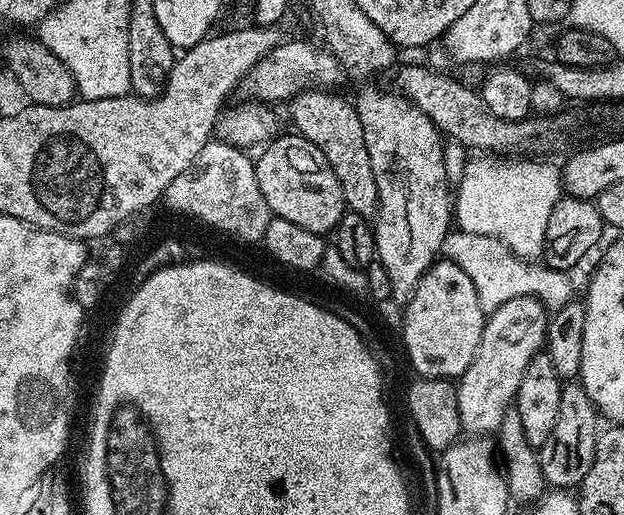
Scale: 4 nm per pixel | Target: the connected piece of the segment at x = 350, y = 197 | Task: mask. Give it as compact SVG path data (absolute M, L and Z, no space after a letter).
M303 93L295 95L289 100L290 119L294 122L293 130L299 135L303 135L332 165L336 177L340 181L340 189L344 193L344 201L349 210L360 213L360 217L373 220L378 214L378 190L376 189L376 177L372 173L372 161L368 161L368 145L364 145L364 125L360 125L357 106L350 103L338 93Z

